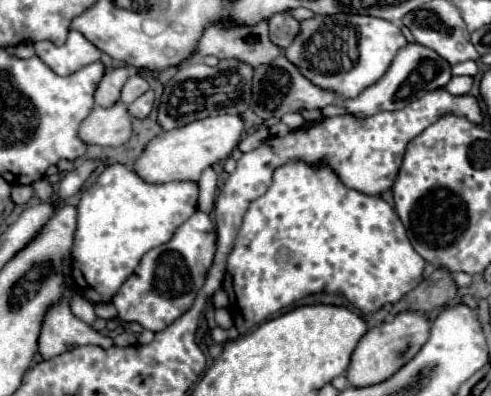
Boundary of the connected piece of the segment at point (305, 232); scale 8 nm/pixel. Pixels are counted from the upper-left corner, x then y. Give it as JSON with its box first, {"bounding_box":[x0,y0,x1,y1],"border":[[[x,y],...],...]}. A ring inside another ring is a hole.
{"bounding_box":[223,161,425,329],"border":[[[291,161],[291,163],[285,163],[283,167],[279,167],[275,171],[275,177],[273,177],[273,183],[269,187],[269,191],[265,195],[261,195],[259,199],[255,199],[245,217],[243,217],[243,223],[237,231],[237,239],[233,243],[233,249],[229,251],[227,255],[227,263],[225,263],[225,277],[223,277],[223,291],[229,295],[229,311],[231,315],[243,323],[243,327],[251,329],[259,323],[263,323],[265,319],[273,317],[277,311],[285,309],[285,307],[291,307],[295,305],[297,301],[309,297],[309,295],[317,295],[317,293],[339,293],[341,297],[345,297],[355,309],[359,309],[363,315],[373,315],[377,313],[385,303],[397,303],[405,293],[409,293],[411,289],[415,289],[421,281],[423,281],[423,269],[425,269],[425,259],[421,259],[421,255],[417,255],[417,251],[413,251],[413,245],[409,243],[409,237],[407,237],[407,231],[401,223],[401,219],[397,217],[397,213],[393,211],[393,207],[383,201],[383,197],[371,197],[371,195],[365,195],[365,193],[359,193],[359,191],[353,191],[353,189],[347,189],[339,177],[329,169],[313,169],[311,165],[303,163],[303,161]]]}

